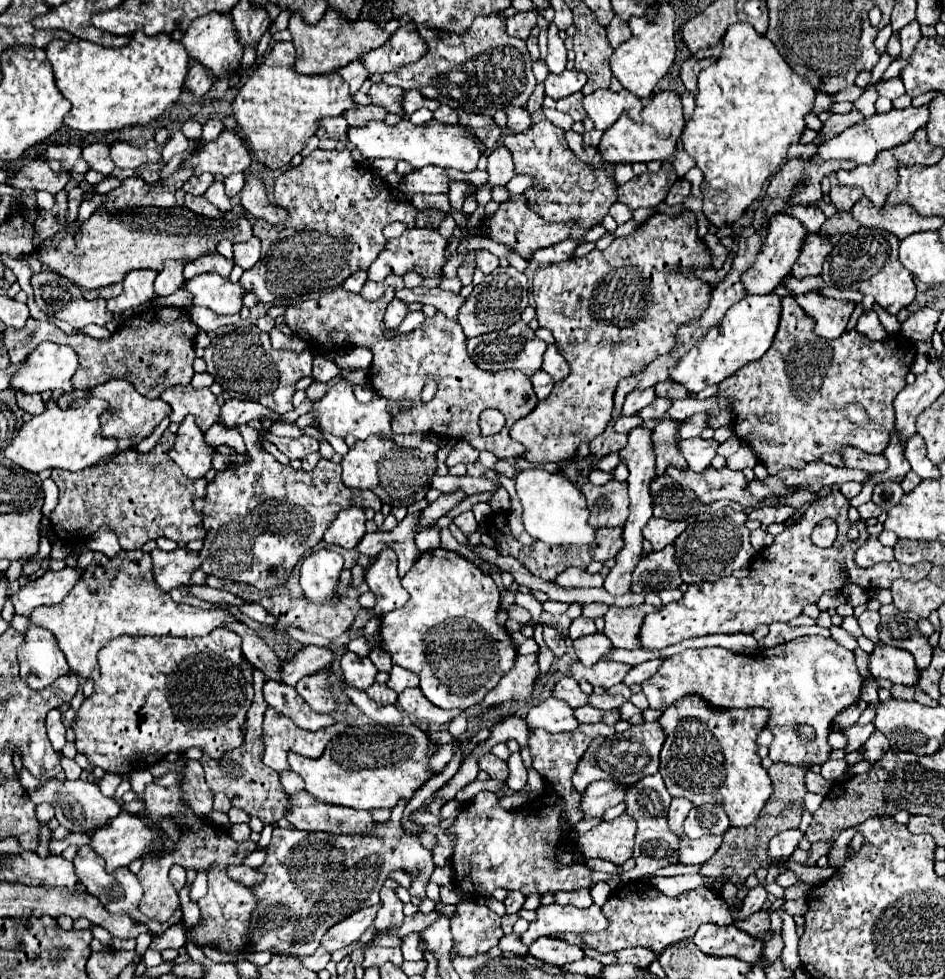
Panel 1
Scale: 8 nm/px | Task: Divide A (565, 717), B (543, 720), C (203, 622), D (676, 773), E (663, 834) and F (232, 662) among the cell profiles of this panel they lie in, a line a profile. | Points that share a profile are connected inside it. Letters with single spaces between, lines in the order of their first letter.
A B
C
D
E
F

